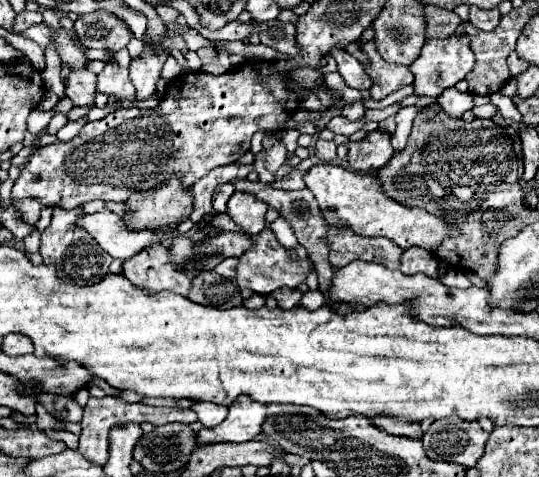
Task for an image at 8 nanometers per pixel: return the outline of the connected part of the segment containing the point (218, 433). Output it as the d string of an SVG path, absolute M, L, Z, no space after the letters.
M239 397L233 405L229 405L229 413L225 421L221 421L221 425L211 429L203 427L201 431L197 431L197 447L251 441L261 433L261 423L265 421L265 417L265 405L259 405L249 397Z

